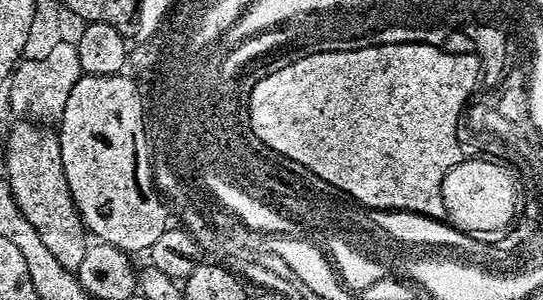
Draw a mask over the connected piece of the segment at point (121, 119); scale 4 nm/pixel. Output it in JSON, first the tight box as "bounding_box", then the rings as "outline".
{"bounding_box":[56,72,168,252],"outline":[[[126,72],[112,76],[83,74],[68,96],[68,104],[64,104],[60,119],[62,127],[57,127],[56,133],[63,157],[64,174],[87,231],[93,237],[95,234],[98,242],[107,242],[127,252],[146,252],[152,244],[156,244],[156,240],[160,240],[163,231],[167,229],[168,218],[146,218],[146,202],[138,202],[134,166],[149,166],[150,157],[142,135],[142,117],[139,114],[138,94],[131,85],[133,80]]]}

